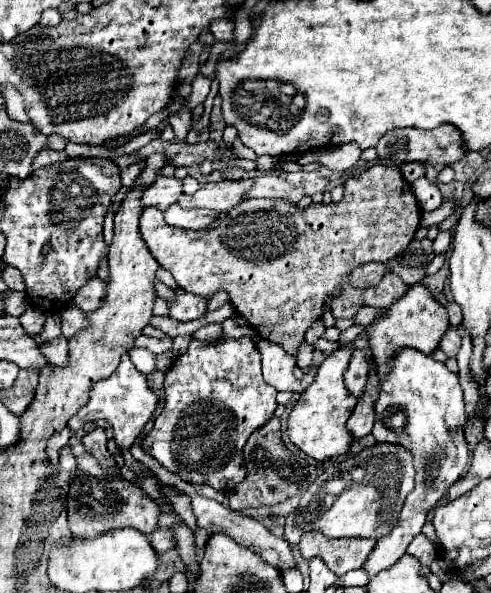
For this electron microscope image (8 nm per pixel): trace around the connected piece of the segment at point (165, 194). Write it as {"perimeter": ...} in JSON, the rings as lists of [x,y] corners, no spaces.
{"perimeter":[[[158,177],[152,185],[148,185],[144,189],[140,203],[144,207],[156,207],[156,209],[164,211],[172,203],[176,203],[180,193],[182,193],[182,181],[178,181],[174,177]]]}

